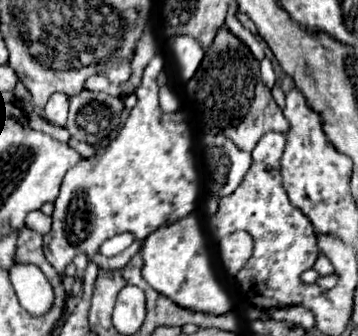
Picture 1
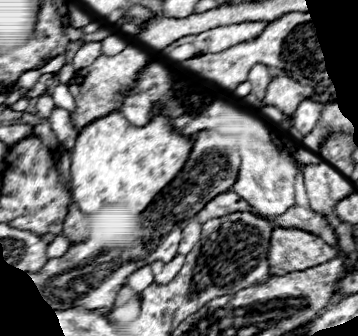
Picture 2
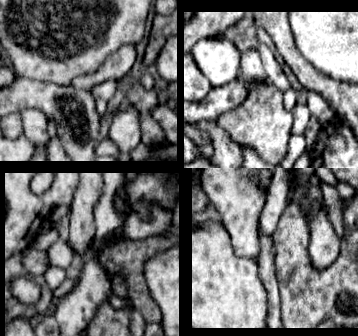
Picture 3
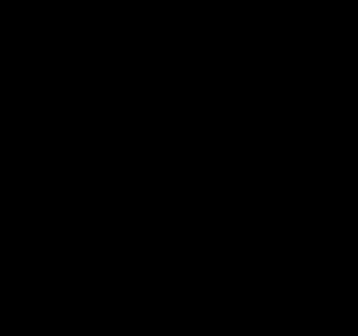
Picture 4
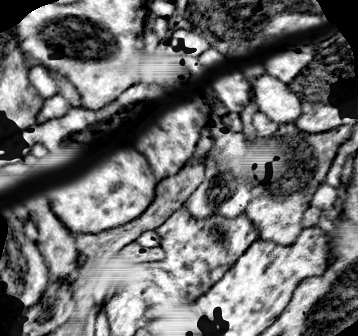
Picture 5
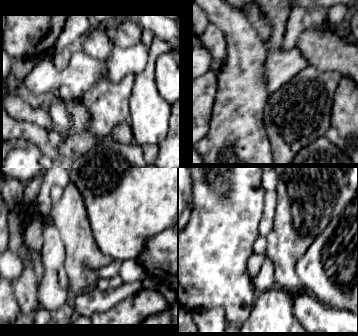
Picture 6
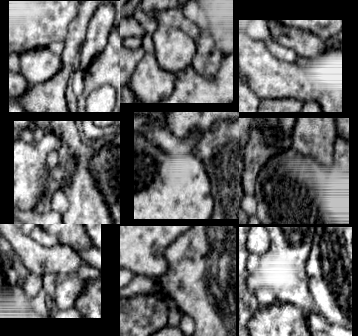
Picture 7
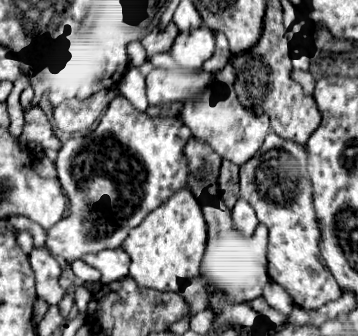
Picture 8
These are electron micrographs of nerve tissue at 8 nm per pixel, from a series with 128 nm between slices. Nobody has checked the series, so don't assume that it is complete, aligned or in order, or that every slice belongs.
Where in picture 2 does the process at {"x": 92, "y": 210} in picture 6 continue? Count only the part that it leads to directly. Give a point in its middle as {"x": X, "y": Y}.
{"x": 107, "y": 160}

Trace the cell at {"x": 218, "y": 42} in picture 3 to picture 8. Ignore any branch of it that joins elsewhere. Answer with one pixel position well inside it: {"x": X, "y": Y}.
{"x": 193, "y": 48}

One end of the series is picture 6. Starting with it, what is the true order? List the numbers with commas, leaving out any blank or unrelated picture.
6, 7, 2, 8, 5, 1, 3

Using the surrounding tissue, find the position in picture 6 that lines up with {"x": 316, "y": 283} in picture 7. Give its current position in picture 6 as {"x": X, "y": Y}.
{"x": 317, "y": 276}

